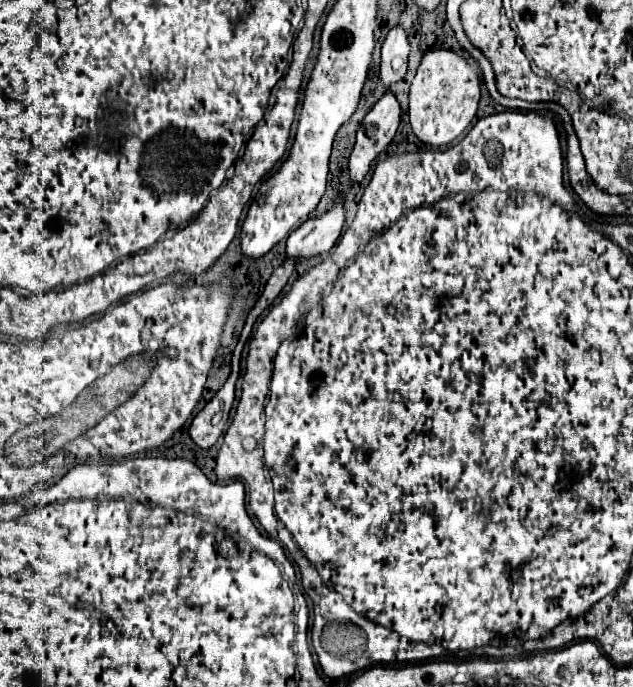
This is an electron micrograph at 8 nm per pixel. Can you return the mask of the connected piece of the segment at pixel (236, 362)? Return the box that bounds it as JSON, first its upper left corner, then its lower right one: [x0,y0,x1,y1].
[190,331,248,449]

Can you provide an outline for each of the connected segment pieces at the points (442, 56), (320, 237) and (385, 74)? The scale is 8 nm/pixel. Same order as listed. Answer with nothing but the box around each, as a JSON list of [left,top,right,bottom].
[[410,49,480,147],[286,195,346,257],[380,25,410,87]]

